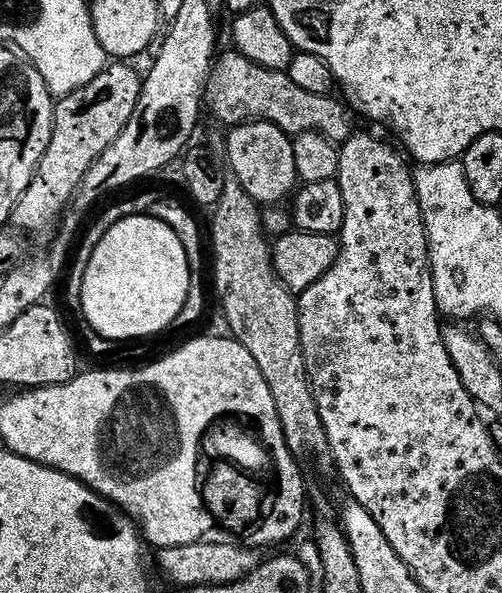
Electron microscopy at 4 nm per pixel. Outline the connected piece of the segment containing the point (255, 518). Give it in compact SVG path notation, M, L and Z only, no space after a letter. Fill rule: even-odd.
M230 412L230 418L224 416L224 422L230 420L230 430L236 432L236 438L230 438L226 444L224 458L218 460L200 460L195 467L204 472L201 477L200 495L204 505L221 526L223 531L238 536L249 533L260 523L265 515L265 508L273 501L275 489L275 467L271 455L261 443L241 426L240 419Z

